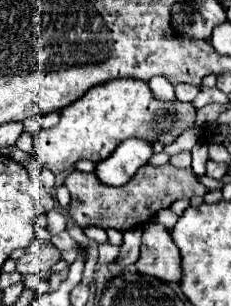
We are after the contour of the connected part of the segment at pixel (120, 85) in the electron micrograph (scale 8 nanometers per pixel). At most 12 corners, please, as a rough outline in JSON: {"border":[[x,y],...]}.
{"border":[[147,82],[93,86],[39,130],[35,158],[59,174],[109,158],[127,138],[167,146],[193,104]]}

